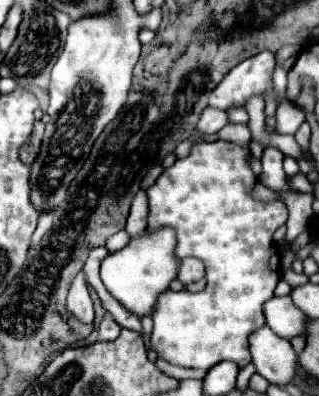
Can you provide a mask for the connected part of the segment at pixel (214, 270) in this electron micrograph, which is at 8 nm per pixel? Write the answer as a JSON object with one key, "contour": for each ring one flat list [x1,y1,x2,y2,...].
{"contour":[[228,140,216,142,198,142,192,146,190,154,182,160,176,160,172,168,164,170,164,174,150,186,148,192,148,228,172,226,178,236,176,256,196,256,206,266,206,288,200,292,172,292,168,290,158,298,152,320,154,330,150,336,150,350,158,354,158,358,182,366,182,368,200,368,208,370,218,362,230,360,244,368,250,362,248,354,248,334,266,324,262,306,268,298,274,296,274,288,280,280,280,254,274,246,272,234,286,224,288,210,284,202,260,202,254,198,252,190,256,186,256,176,250,168,250,148,240,146]]}

